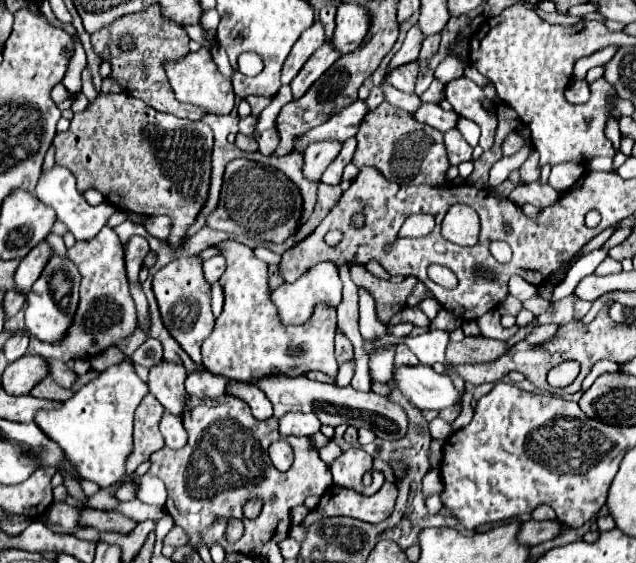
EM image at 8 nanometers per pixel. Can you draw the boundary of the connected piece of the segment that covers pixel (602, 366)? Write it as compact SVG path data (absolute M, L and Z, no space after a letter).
M608 360L596 362L594 368L592 368L592 372L586 376L586 380L584 380L584 384L582 384L582 390L588 390L600 374L604 374L604 372L618 372L618 370L620 370L620 366L614 364L614 362L608 362Z

